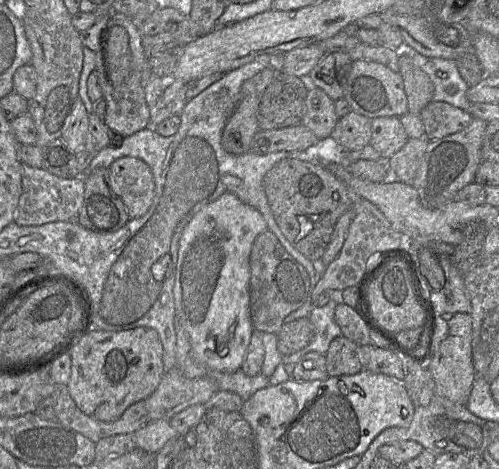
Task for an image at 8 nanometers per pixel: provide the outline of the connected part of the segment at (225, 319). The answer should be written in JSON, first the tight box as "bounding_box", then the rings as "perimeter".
{"bounding_box":[173,192,267,373],"perimeter":[[[226,192],[197,212],[182,232],[173,287],[175,314],[188,335],[193,354],[209,371],[231,373],[241,368],[254,330],[250,316],[250,254],[256,237],[266,230],[267,222],[257,209]]]}

